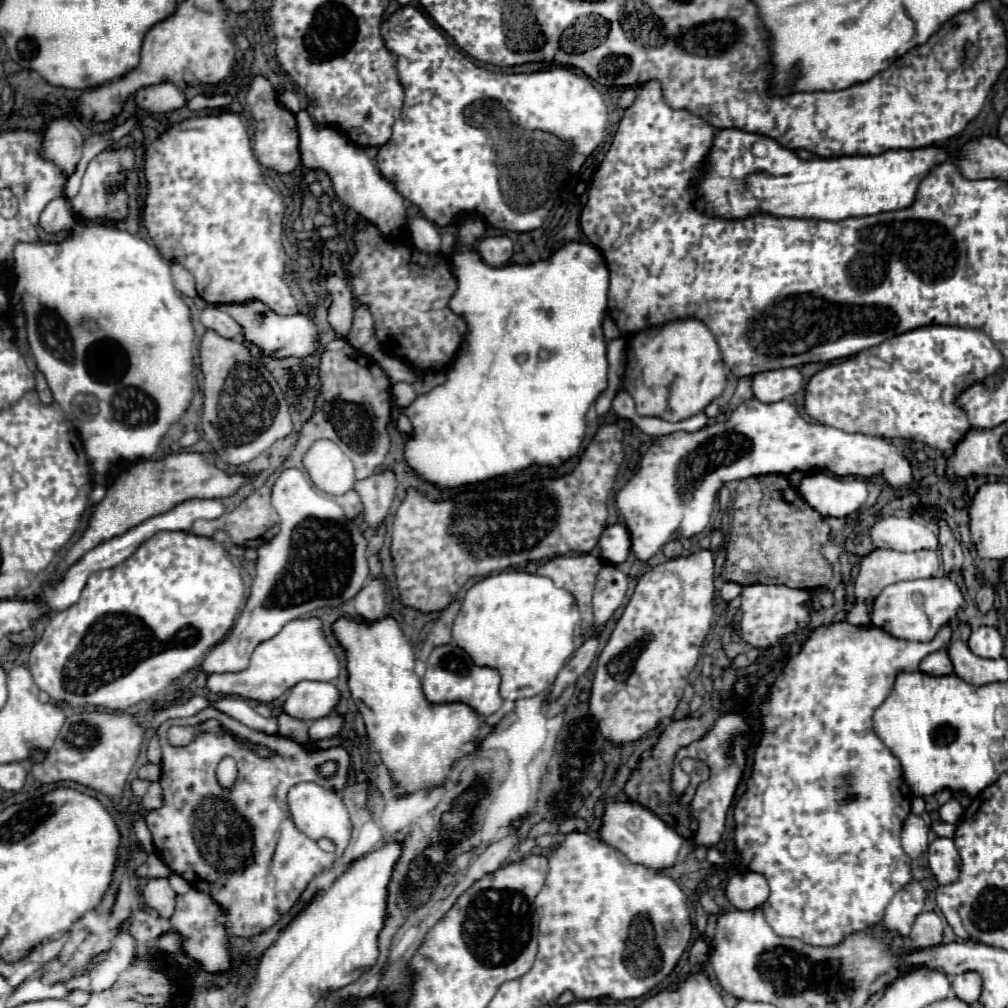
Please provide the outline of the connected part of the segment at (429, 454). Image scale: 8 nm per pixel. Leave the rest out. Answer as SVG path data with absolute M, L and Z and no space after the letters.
M470 214L464 216L458 222L458 234L456 234L456 244L454 244L454 254L450 256L450 266L452 272L458 280L458 290L454 298L450 300L450 308L462 316L468 324L468 334L458 350L454 364L448 370L448 380L442 386L436 386L434 390L420 394L410 408L404 412L410 416L414 424L414 434L410 438L404 438L406 442L406 460L412 470L416 470L424 480L434 482L440 488L456 488L464 484L474 484L474 482L484 482L494 476L510 474L524 470L530 464L546 464L546 466L558 466L560 462L568 460L570 456L576 456L580 452L584 434L586 434L586 412L594 404L594 400L600 396L600 392L606 390L606 376L608 376L608 362L606 362L606 340L602 334L602 320L606 314L606 302L608 302L608 274L606 274L606 262L598 250L586 242L570 242L562 246L558 252L554 252L548 260L540 260L530 266L502 266L494 268L476 258L476 248L474 244L480 240L480 236L486 232L486 222L482 216Z

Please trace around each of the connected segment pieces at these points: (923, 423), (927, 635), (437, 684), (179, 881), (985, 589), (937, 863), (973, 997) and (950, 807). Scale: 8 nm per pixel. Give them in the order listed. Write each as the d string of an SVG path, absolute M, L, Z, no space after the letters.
M922 326L894 338L884 344L864 350L844 362L829 363L824 370L816 372L806 386L806 414L820 424L844 430L860 432L882 438L910 438L930 448L950 450L970 430L966 412L958 406L958 396L976 382L984 382L1002 366L1002 354L992 340L976 328L958 326Z
M926 578L908 580L886 586L872 602L872 624L886 630L894 638L910 642L930 642L940 626L948 624L964 608L964 598L960 588L948 578Z
M454 642L444 644L444 646L436 646L430 652L430 656L426 660L426 674L422 676L424 696L430 702L436 702L436 704L462 702L462 704L468 704L482 718L498 712L502 706L498 686L500 686L500 674L494 668L476 666L470 660L470 656Z
M170 874L170 876L168 876L168 882L170 882L170 886L174 888L176 894L184 894L184 892L188 892L188 890L192 888L180 874Z
M982 586L976 594L976 606L982 614L986 614L994 604L994 590L990 586Z
M934 838L928 846L928 864L938 884L952 884L960 876L960 856L952 838Z
M974 972L958 974L952 978L952 990L962 1002L974 1004L974 1002L978 1002L980 992L982 992L982 978L978 978L978 974L974 974Z
M952 798L952 800L946 802L944 806L940 806L940 818L942 818L944 822L956 824L960 816L962 816L962 806L956 802L956 798Z

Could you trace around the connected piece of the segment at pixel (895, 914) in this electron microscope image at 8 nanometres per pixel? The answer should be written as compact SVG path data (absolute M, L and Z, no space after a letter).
M910 880L890 902L886 908L882 924L890 930L896 930L902 936L910 934L910 928L914 924L914 918L922 912L924 908L924 898L926 890L918 880Z

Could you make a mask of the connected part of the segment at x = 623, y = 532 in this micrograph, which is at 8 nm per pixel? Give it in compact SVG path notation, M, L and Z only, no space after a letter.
M612 524L606 526L606 530L600 536L600 554L606 562L620 564L626 560L630 552L630 534L624 524Z

